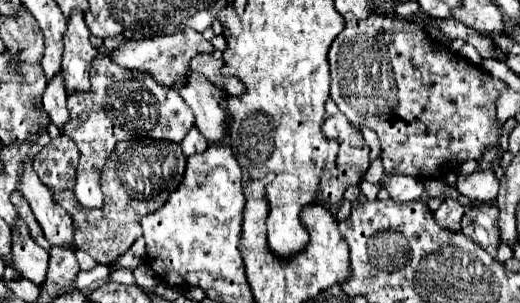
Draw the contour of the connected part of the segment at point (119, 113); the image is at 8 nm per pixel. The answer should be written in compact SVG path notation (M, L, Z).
M96 54L96 58L92 60L90 74L92 74L90 76L92 90L86 94L86 98L82 94L82 98L72 96L68 100L70 120L62 130L76 142L80 150L74 194L80 204L98 208L102 206L104 200L100 188L100 172L108 156L112 154L116 142L128 140L128 134L136 138L146 136L146 138L182 142L186 132L194 126L194 114L174 88L166 88L164 84L156 82L148 72L126 70L114 64L108 54Z

